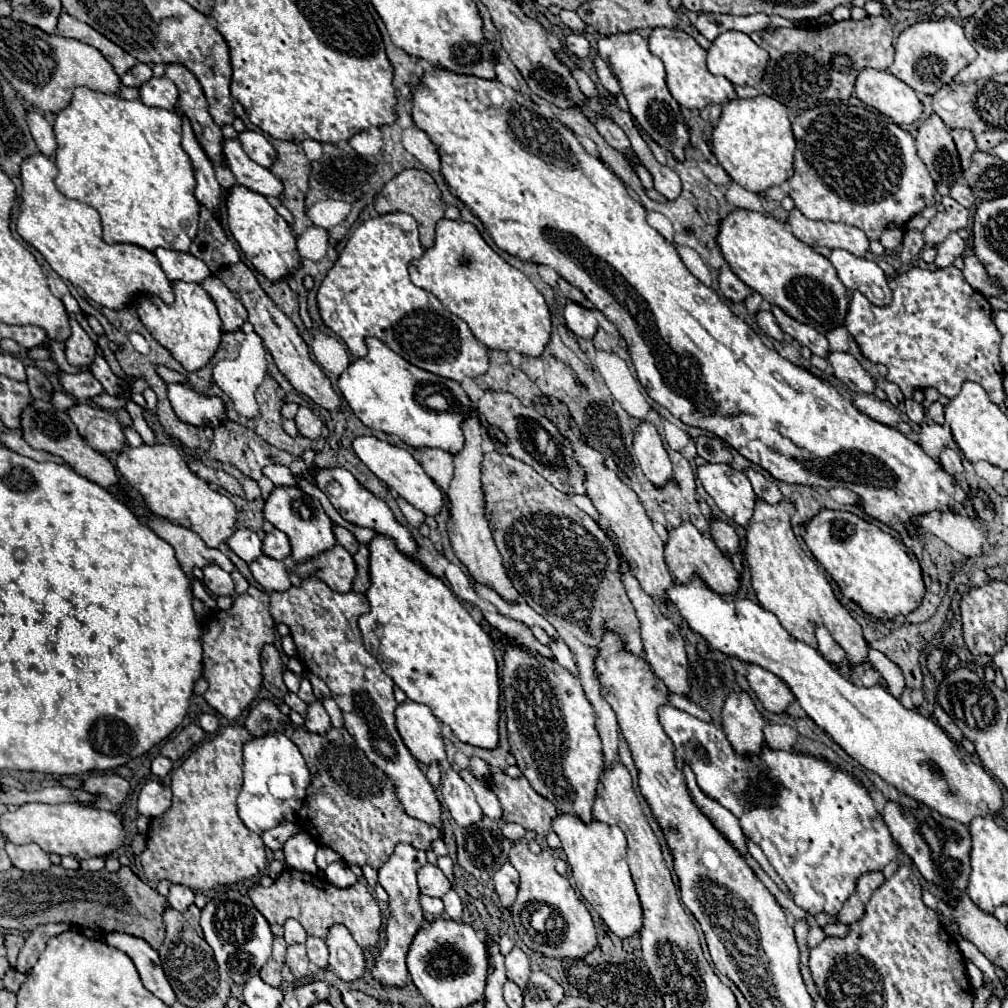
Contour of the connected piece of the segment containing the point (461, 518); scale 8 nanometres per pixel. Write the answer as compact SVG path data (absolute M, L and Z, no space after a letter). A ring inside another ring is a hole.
M468 416L462 424L466 444L464 448L454 456L454 480L450 484L450 490L446 492L448 498L448 512L450 512L450 524L448 524L448 536L454 548L454 554L458 560L468 568L470 576L492 590L496 590L506 602L520 602L520 594L512 586L512 580L508 578L508 572L504 570L500 552L496 550L496 544L492 540L492 532L488 526L488 520L484 518L484 494L480 484L480 462L482 462L482 426L478 416Z

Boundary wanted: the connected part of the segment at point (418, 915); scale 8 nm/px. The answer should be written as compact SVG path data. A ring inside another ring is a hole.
M400 844L396 846L394 854L388 858L388 862L378 870L380 884L388 892L388 906L390 906L390 916L386 922L386 944L376 956L376 964L370 970L374 980L380 982L382 986L396 986L396 988L406 988L408 986L408 968L406 968L406 954L408 946L412 944L412 938L416 932L424 926L426 918L420 906L420 890L416 884L416 872L420 866L426 864L426 854L422 850L412 848L410 844Z

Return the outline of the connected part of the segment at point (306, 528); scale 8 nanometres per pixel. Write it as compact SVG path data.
M276 486L264 504L264 518L290 538L292 564L302 564L306 560L318 558L322 552L332 550L336 546L334 524L322 510L320 500L302 492L298 486Z

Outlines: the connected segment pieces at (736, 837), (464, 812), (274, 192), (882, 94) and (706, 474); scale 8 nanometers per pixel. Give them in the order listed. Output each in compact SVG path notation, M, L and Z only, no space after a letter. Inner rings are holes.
M684 764L682 772L684 772L684 776L686 776L686 784L688 784L688 788L690 788L690 794L692 794L694 802L696 802L696 804L714 820L714 824L740 848L740 852L748 852L746 840L744 840L744 832L742 832L742 828L740 828L740 824L738 824L738 818L736 818L732 812L728 812L724 806L720 806L716 800L710 800L710 798L700 790L700 786L696 784L696 776L694 776L694 772L688 768L688 764Z
M450 770L446 778L442 780L440 788L442 788L442 798L458 826L466 828L466 826L480 822L482 810L476 802L476 796L472 788L458 776L458 772Z
M226 140L224 142L224 156L228 160L230 170L234 172L238 184L246 186L252 192L258 192L266 198L280 198L284 194L284 184L276 178L270 170L262 168L260 164L252 162L246 152L242 150L240 142Z
M860 70L854 84L854 94L866 106L890 116L898 126L912 124L922 114L922 104L916 92L888 70Z
M704 464L698 466L698 478L728 518L740 526L748 526L754 514L756 496L744 472L734 470L730 464Z

